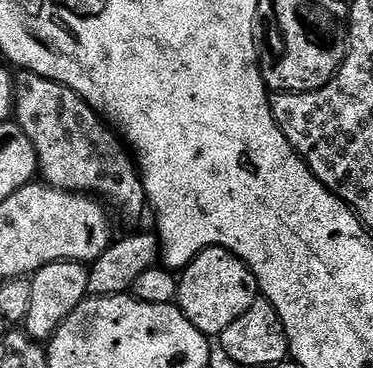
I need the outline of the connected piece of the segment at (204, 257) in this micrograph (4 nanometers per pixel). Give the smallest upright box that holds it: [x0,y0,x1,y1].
[177,247,260,337]

